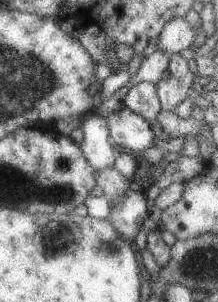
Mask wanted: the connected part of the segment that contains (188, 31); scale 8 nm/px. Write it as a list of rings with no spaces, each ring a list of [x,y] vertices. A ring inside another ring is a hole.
[[[183,17],[169,19],[159,33],[157,48],[168,56],[178,53],[194,42],[195,35],[196,31]]]

